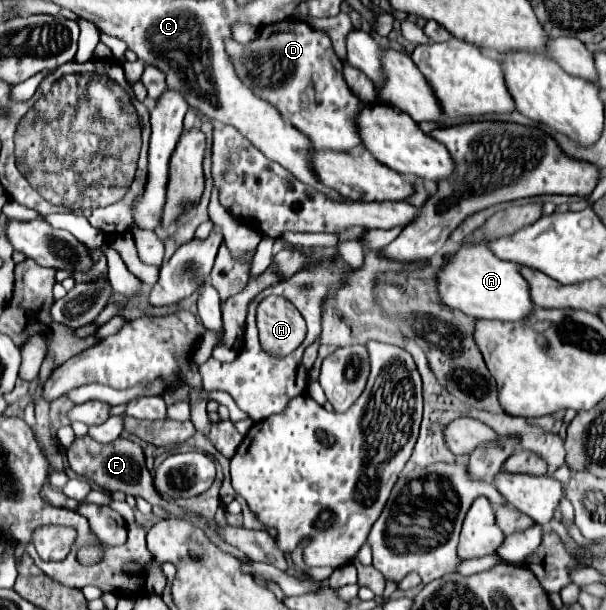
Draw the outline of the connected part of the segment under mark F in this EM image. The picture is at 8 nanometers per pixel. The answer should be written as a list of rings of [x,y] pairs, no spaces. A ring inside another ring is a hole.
[[[83,436],[83,438],[77,438],[73,448],[67,450],[67,460],[69,460],[69,466],[75,474],[79,476],[85,476],[89,482],[97,484],[99,488],[107,490],[107,492],[113,492],[113,490],[121,490],[125,494],[131,494],[131,496],[141,496],[145,498],[149,504],[159,504],[163,506],[167,512],[171,514],[179,514],[179,506],[173,504],[173,502],[163,502],[163,498],[153,490],[153,484],[151,484],[151,474],[149,470],[145,468],[145,456],[143,456],[143,450],[139,444],[127,440],[127,438],[117,438],[115,442],[111,444],[99,444],[95,440],[91,440],[89,436]]]

